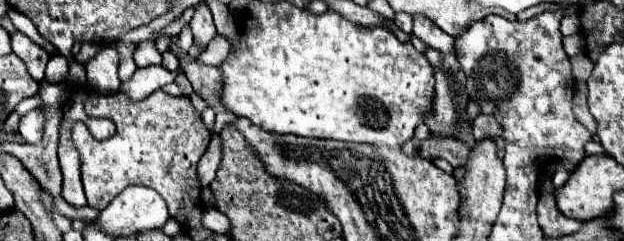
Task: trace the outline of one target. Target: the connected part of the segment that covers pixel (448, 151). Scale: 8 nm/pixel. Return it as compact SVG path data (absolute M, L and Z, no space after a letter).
M434 136L426 138L424 142L410 138L406 152L408 152L408 156L418 156L420 152L422 152L422 156L440 156L440 158L446 158L454 168L464 166L468 162L468 156L470 156L470 148L466 144L462 144L460 140L434 138Z

